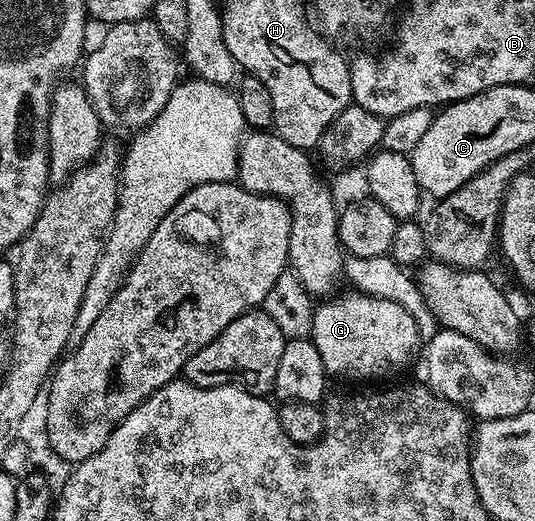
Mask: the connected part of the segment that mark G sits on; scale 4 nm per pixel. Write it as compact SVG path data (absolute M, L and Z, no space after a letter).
M337 292L315 306L310 340L318 347L329 378L376 381L406 368L422 349L419 328L410 311L384 298L351 292Z

